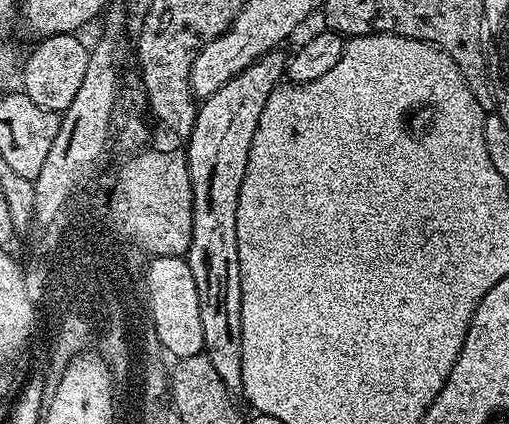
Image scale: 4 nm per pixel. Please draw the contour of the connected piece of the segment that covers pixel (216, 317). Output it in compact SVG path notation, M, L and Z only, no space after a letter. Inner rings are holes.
M278 48L269 51L268 54L252 62L243 72L239 72L231 80L227 80L227 84L223 84L223 88L219 88L219 92L211 92L211 96L207 96L197 107L197 115L195 116L195 124L193 130L187 139L189 150L184 151L185 163L189 169L189 179L191 180L191 200L193 201L193 215L191 216L191 244L189 245L189 253L187 261L191 268L191 276L195 276L195 288L199 292L199 320L203 324L203 344L205 345L204 354L207 360L211 360L211 364L215 367L215 372L219 372L219 380L223 380L223 384L230 392L240 391L243 384L243 320L241 319L241 277L239 276L239 244L235 236L235 216L239 208L239 188L243 184L243 176L247 170L247 160L251 150L251 140L255 134L255 128L259 122L259 116L263 110L263 104L267 102L267 96L277 89L279 83L285 78L285 63L287 54L284 49Z

